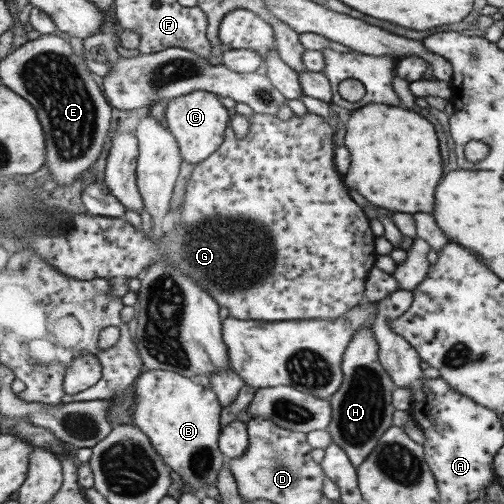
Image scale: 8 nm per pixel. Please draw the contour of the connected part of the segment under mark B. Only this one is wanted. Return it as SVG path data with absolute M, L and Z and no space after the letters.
M147 370L137 377L134 382L135 402L134 423L151 439L156 451L163 460L185 479L195 490L204 496L211 485L216 485L221 469L228 461L226 454L220 449L221 408L220 397L210 387L201 386L196 379L182 376L169 370Z

